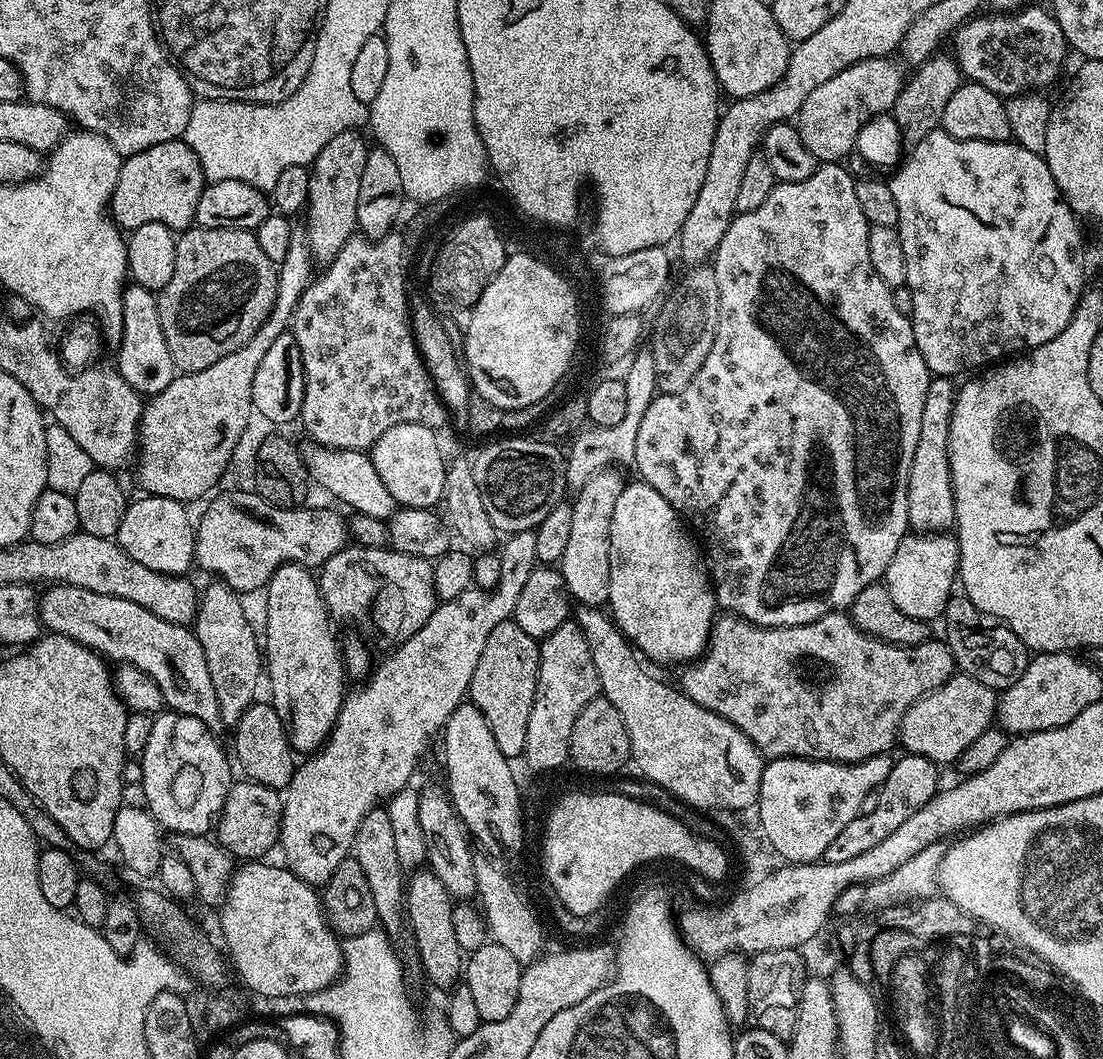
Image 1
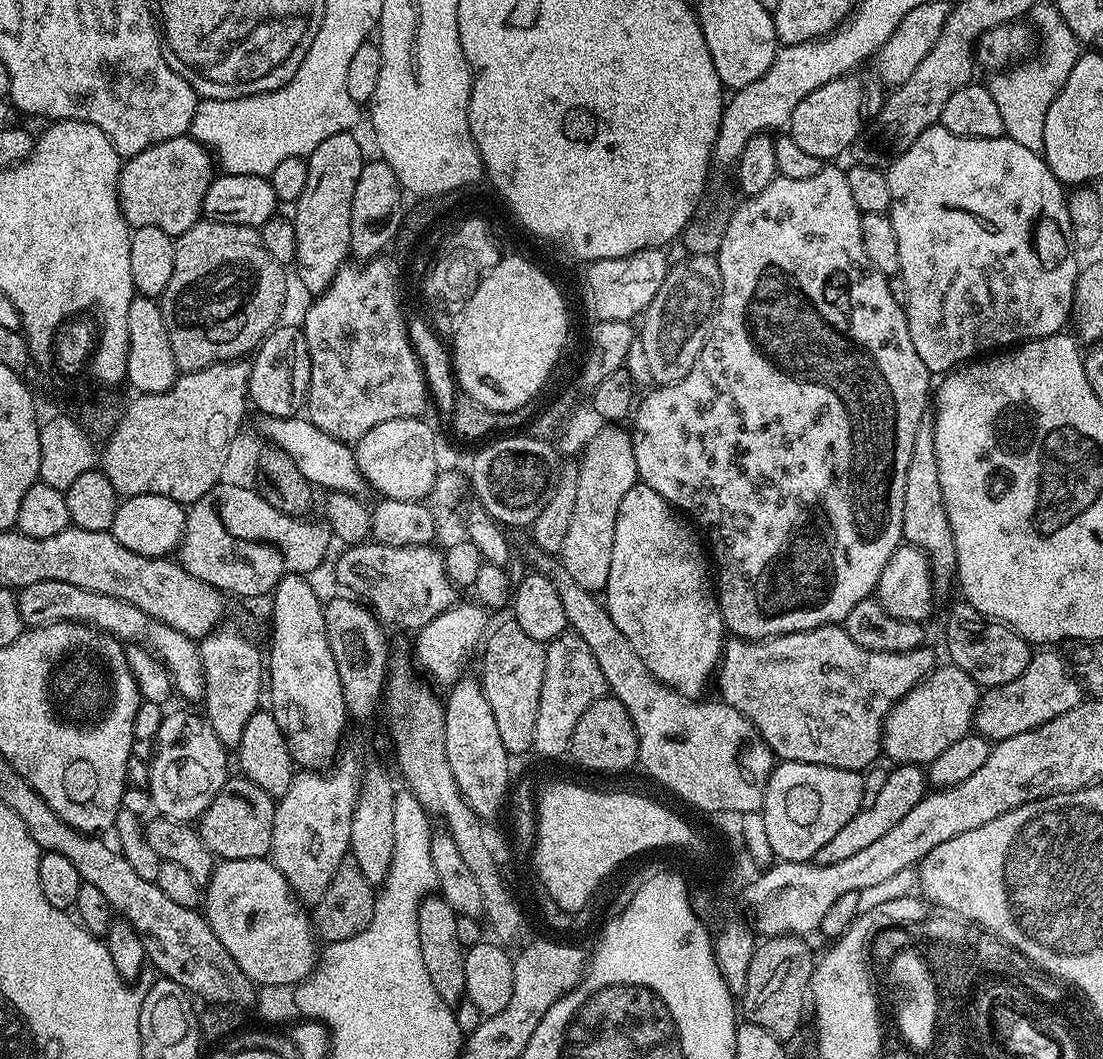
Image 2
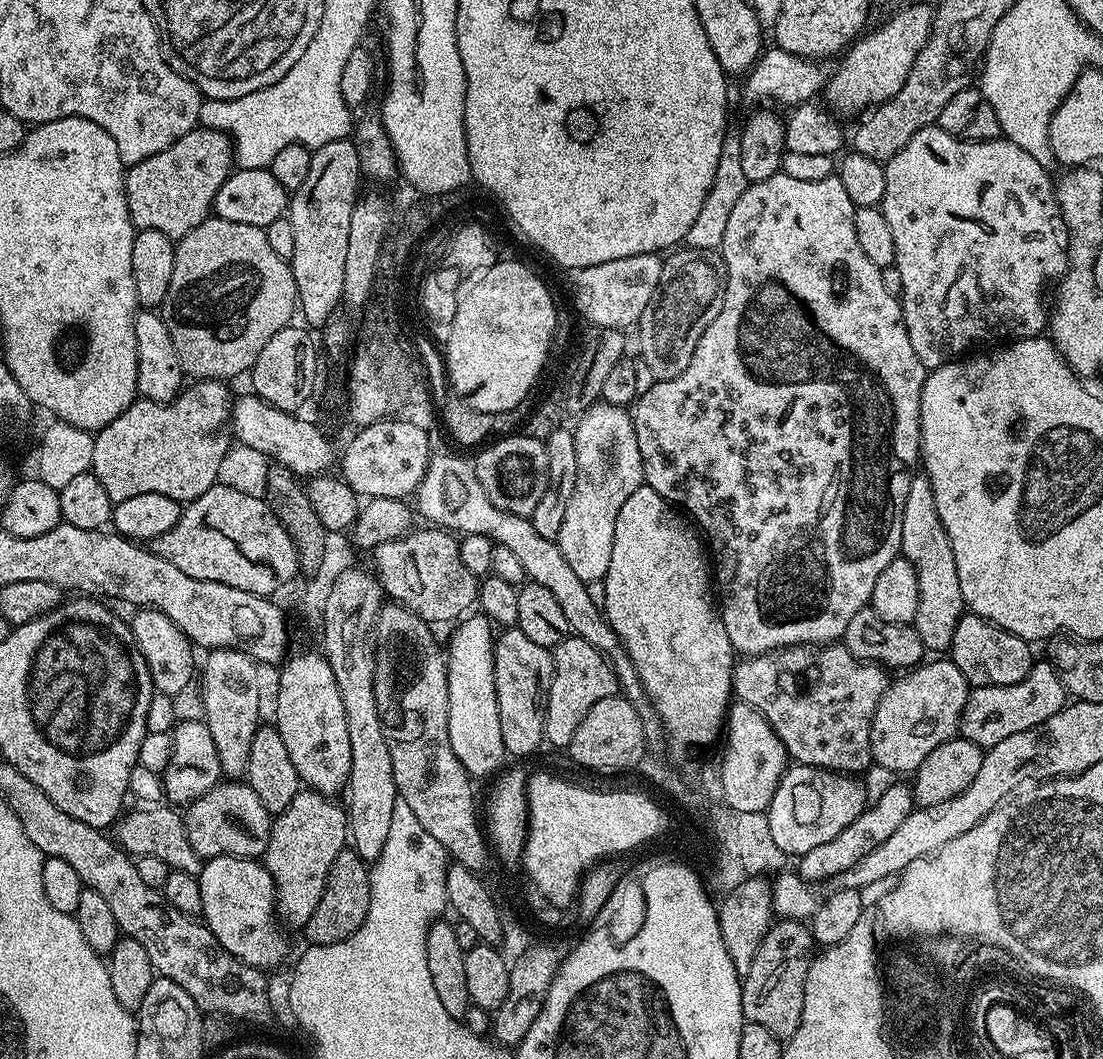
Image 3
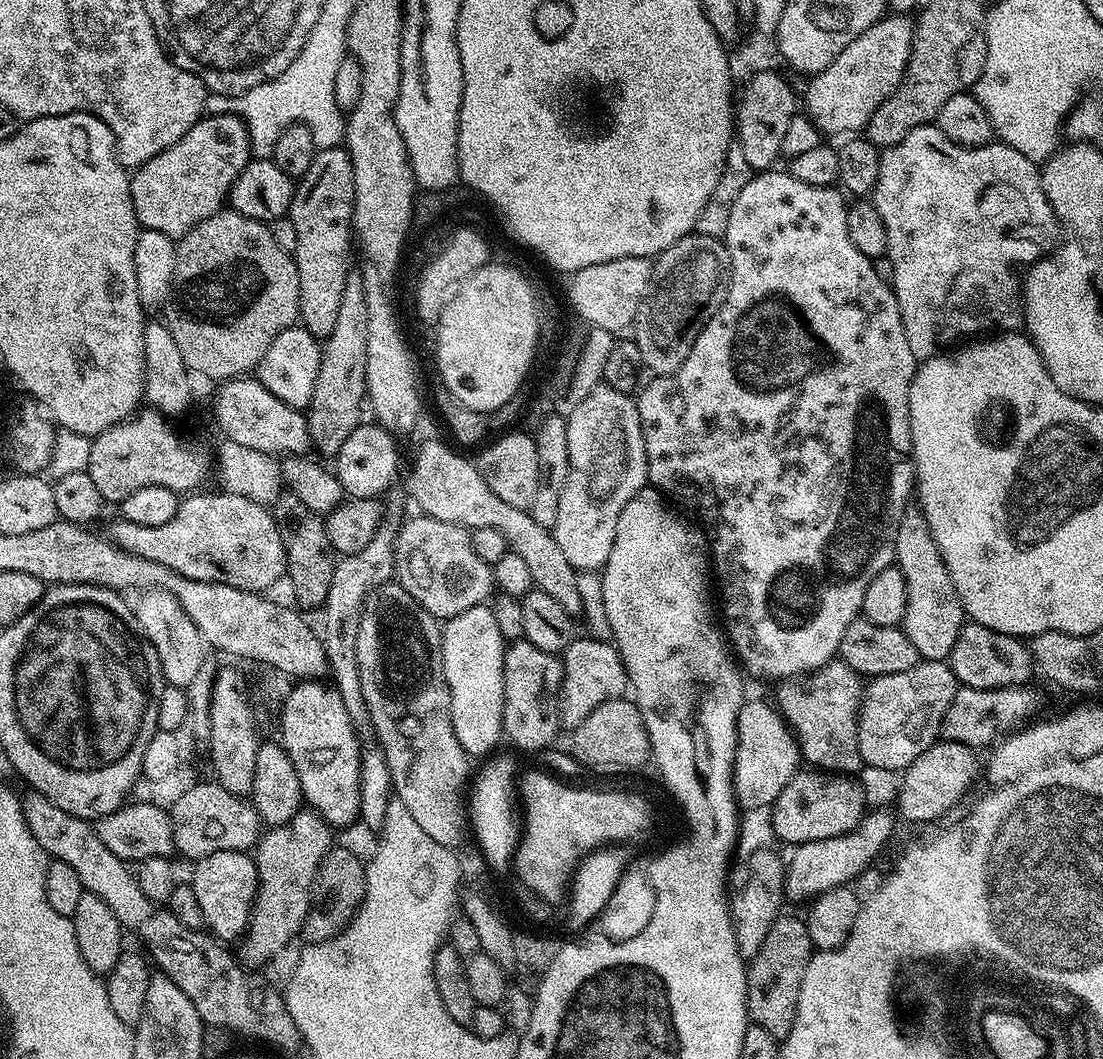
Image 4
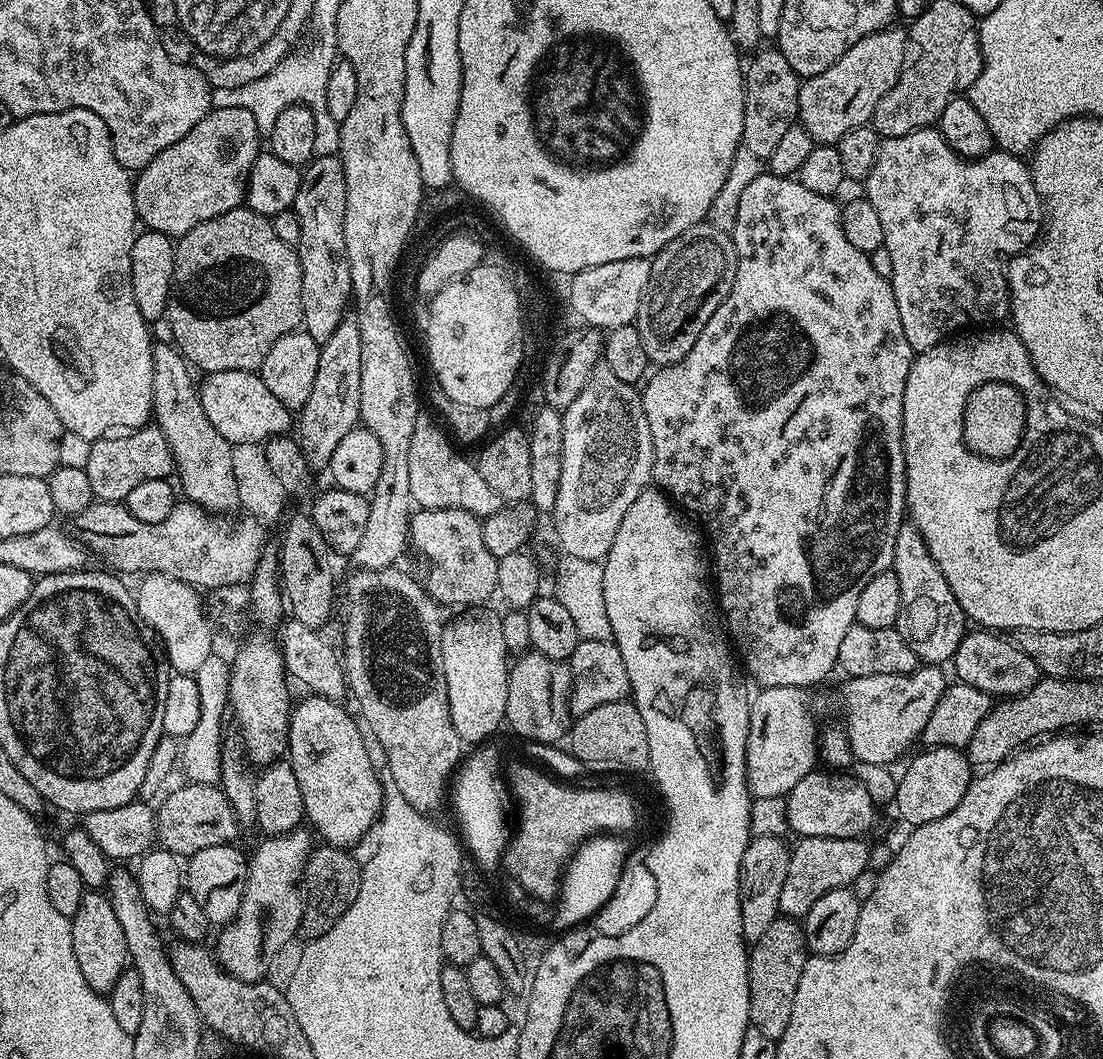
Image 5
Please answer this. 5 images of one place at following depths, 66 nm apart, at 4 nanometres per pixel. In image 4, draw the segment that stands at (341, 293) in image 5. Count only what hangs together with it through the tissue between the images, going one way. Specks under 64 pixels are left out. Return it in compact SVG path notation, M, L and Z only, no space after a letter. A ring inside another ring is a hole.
M343 146L319 149L314 162L310 162L310 170L299 177L287 217L297 231L294 259L300 287L299 323L321 342L334 330L342 290L346 290L348 259L354 256L353 210L354 166L348 149Z

